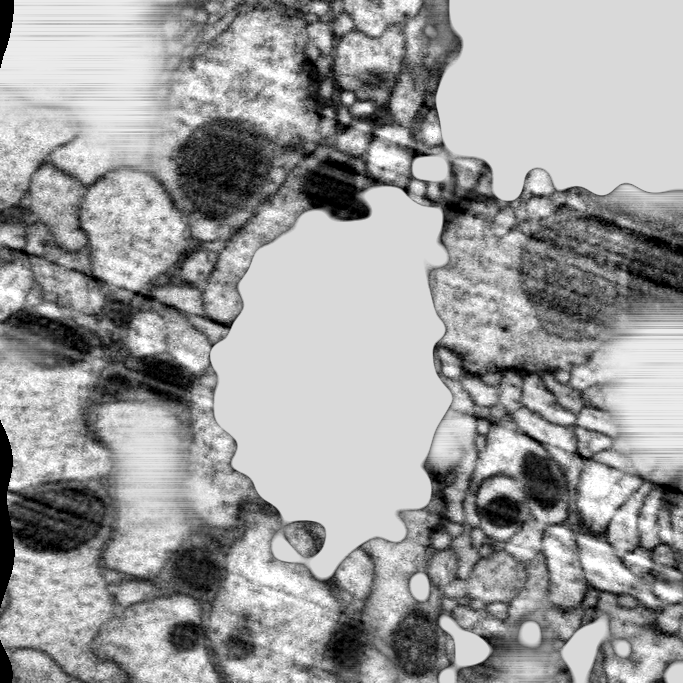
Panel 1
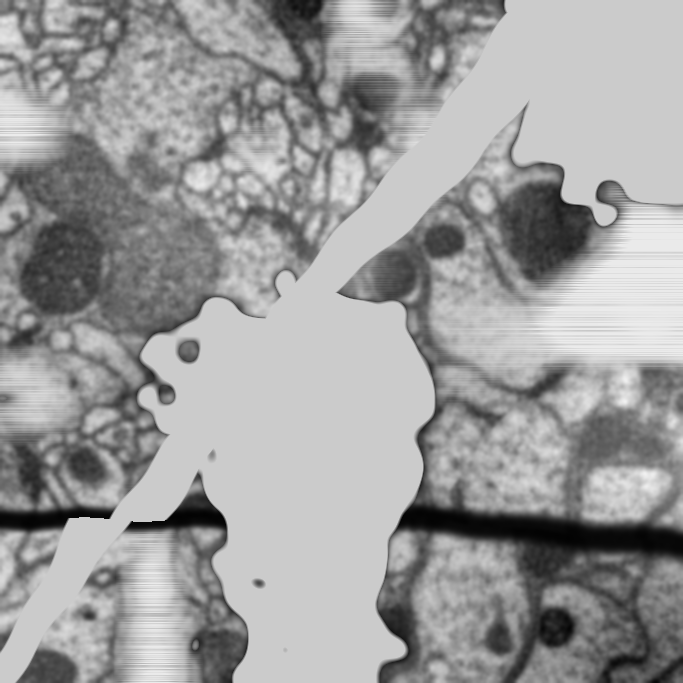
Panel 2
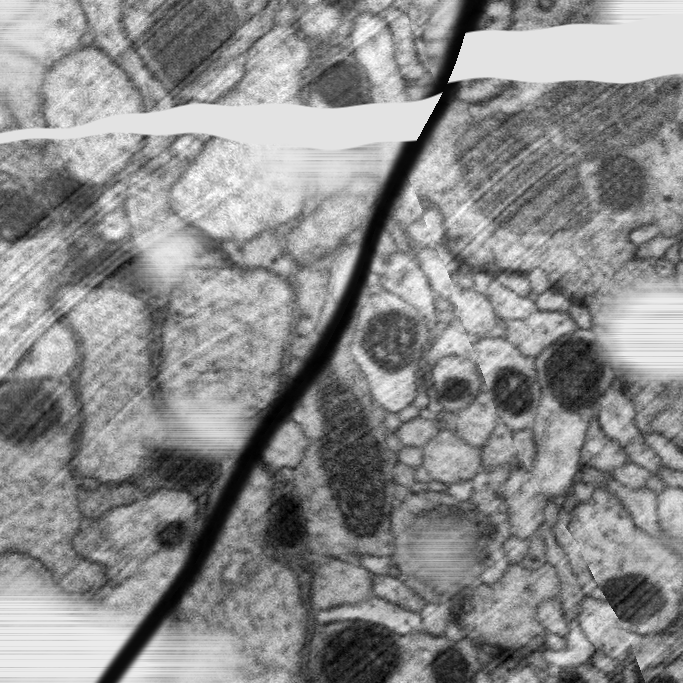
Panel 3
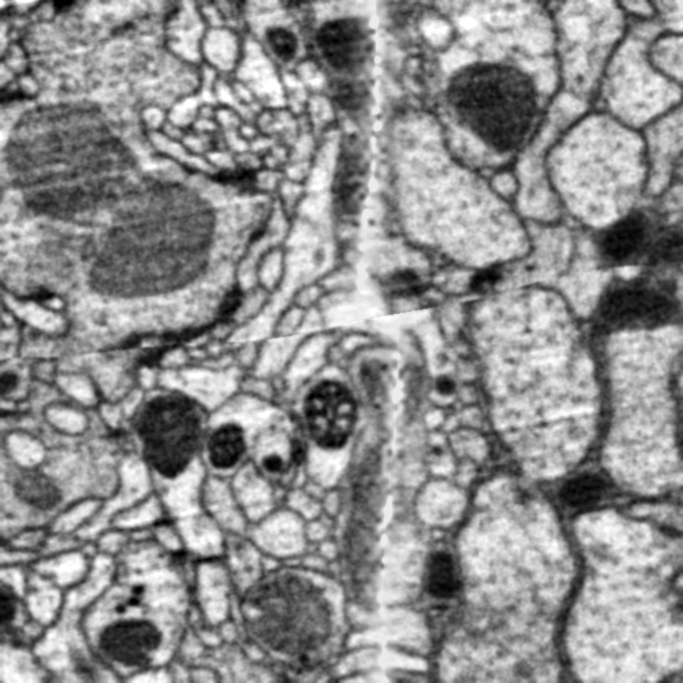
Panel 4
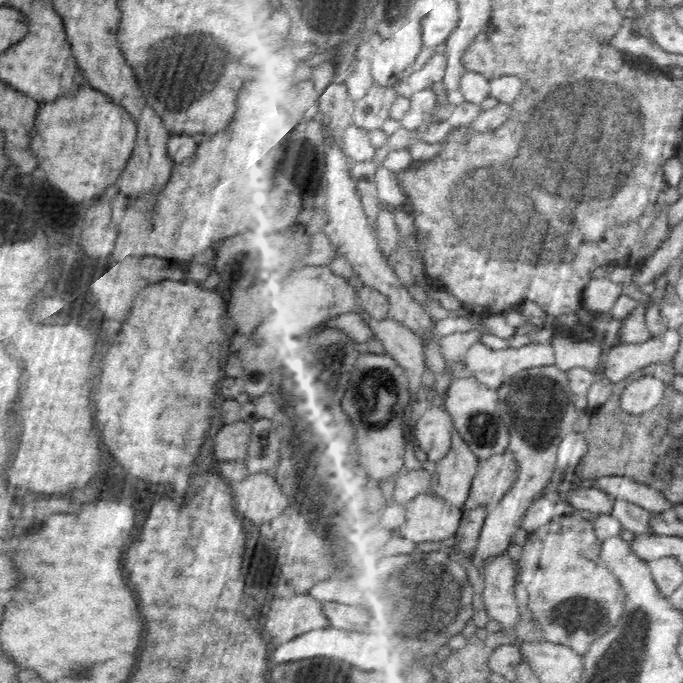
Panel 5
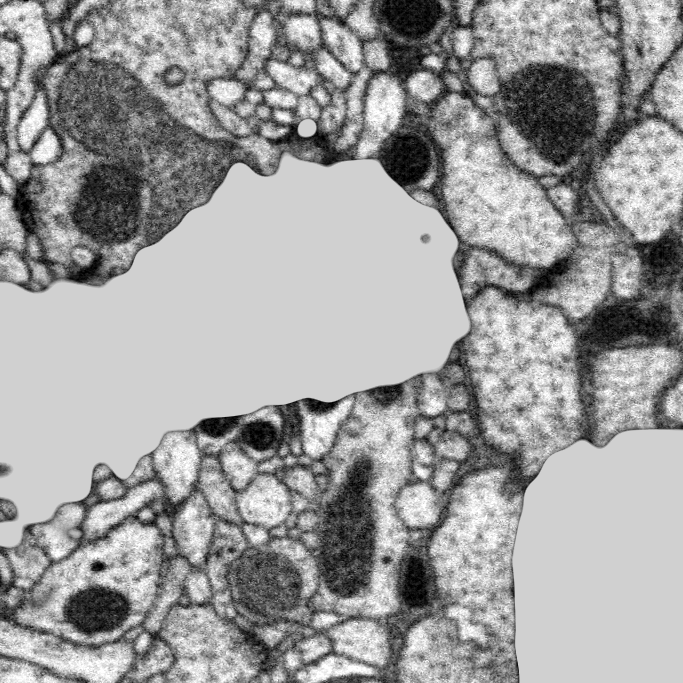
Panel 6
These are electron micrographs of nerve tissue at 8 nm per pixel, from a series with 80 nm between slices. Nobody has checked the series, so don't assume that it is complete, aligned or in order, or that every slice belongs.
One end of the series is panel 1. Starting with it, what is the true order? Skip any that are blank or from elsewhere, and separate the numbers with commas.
1, 2, 6, 3, 4, 5

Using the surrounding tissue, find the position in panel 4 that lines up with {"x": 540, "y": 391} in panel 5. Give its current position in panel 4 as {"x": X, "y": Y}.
{"x": 166, "y": 412}

